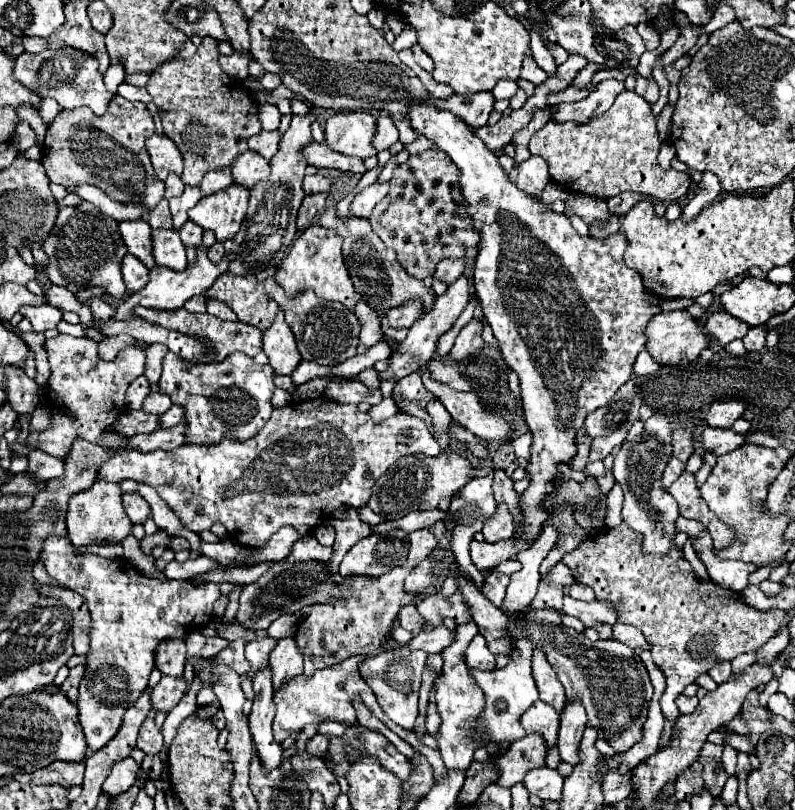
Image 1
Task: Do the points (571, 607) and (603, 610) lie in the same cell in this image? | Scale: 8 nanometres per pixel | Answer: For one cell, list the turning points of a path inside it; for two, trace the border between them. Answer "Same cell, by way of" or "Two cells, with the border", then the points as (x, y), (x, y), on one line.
Same cell, by way of (587, 609)

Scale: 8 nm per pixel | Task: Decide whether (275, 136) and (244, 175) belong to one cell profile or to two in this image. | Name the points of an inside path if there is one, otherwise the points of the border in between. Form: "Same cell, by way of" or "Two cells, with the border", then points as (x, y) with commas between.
Two cells, with the border (248, 148), (251, 151), (254, 151), (255, 153), (259, 153), (259, 155), (262, 155), (265, 159), (270, 160)

